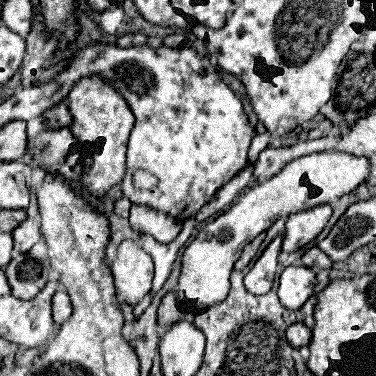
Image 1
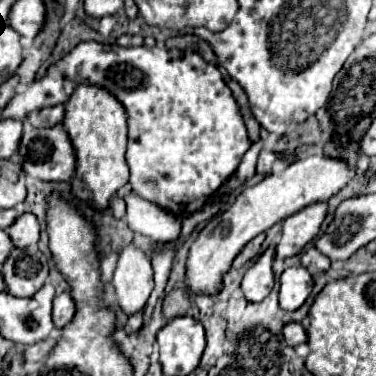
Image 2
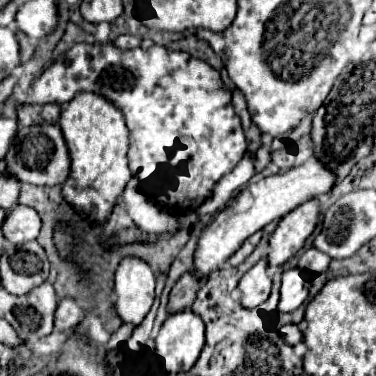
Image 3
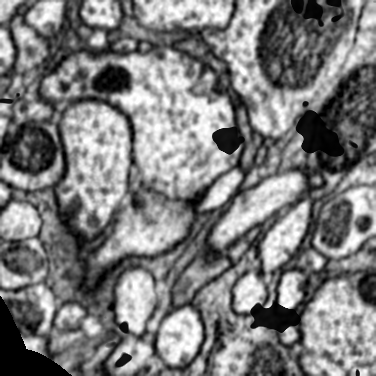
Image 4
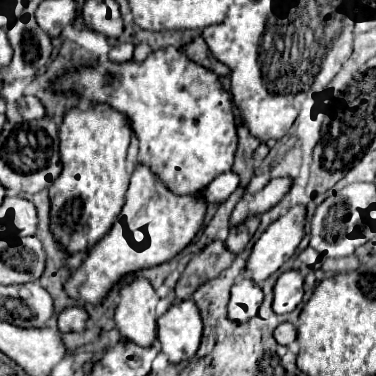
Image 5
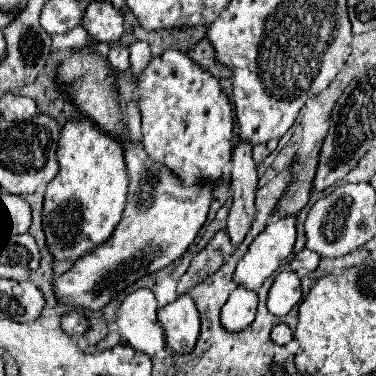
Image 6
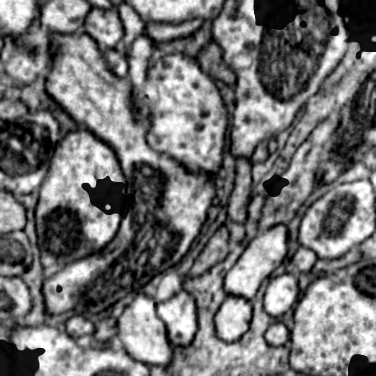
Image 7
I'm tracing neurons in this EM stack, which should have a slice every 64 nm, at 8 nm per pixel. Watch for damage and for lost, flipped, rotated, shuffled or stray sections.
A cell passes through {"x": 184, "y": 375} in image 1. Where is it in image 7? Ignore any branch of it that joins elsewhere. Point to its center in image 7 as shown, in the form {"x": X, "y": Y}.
{"x": 179, "y": 314}

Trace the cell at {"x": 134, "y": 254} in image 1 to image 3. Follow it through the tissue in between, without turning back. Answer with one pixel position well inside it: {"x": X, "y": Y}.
{"x": 135, "y": 281}

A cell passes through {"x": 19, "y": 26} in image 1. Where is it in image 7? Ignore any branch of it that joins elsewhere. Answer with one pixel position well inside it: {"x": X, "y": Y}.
{"x": 63, "y": 13}

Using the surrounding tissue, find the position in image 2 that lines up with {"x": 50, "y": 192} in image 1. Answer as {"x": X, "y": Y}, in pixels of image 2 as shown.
{"x": 50, "y": 192}

